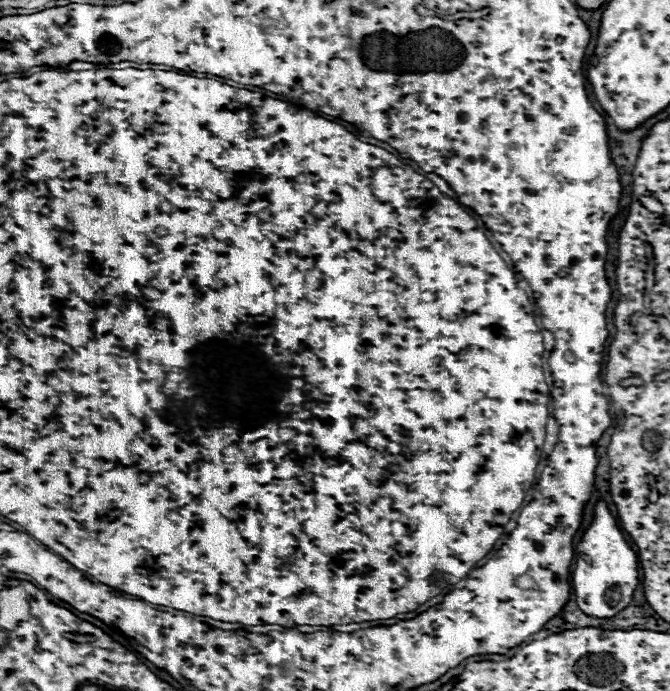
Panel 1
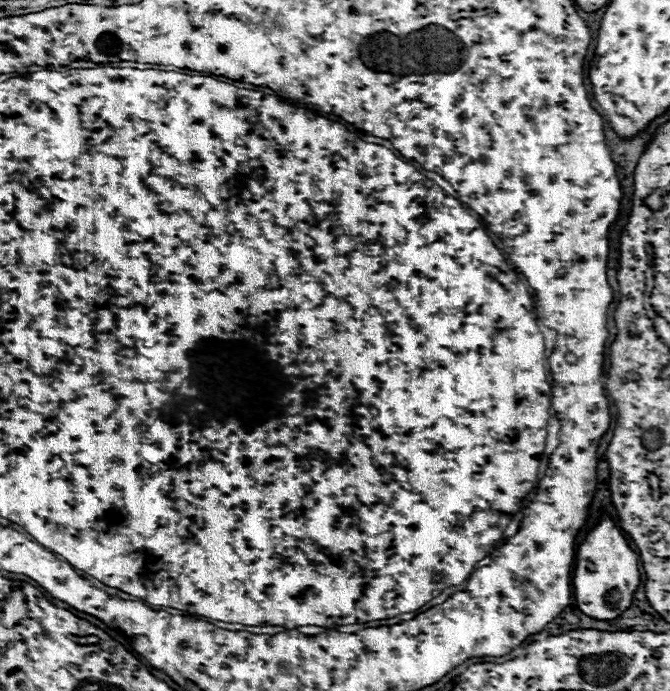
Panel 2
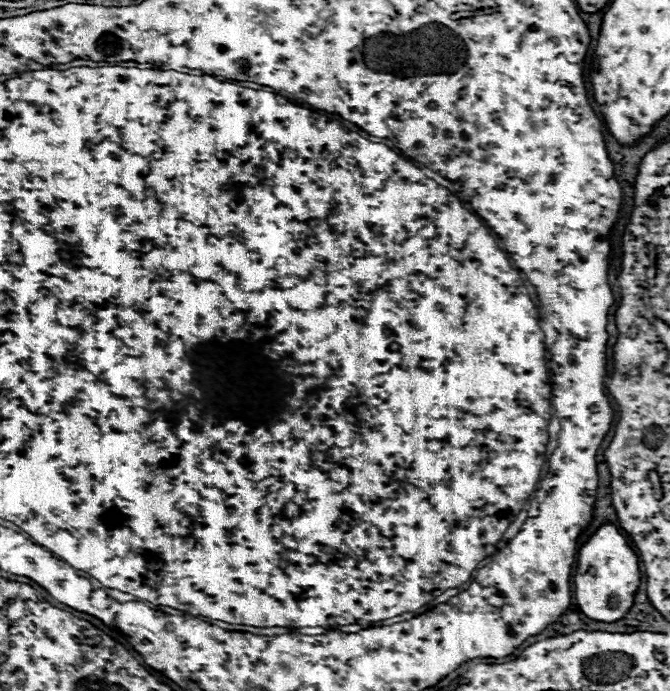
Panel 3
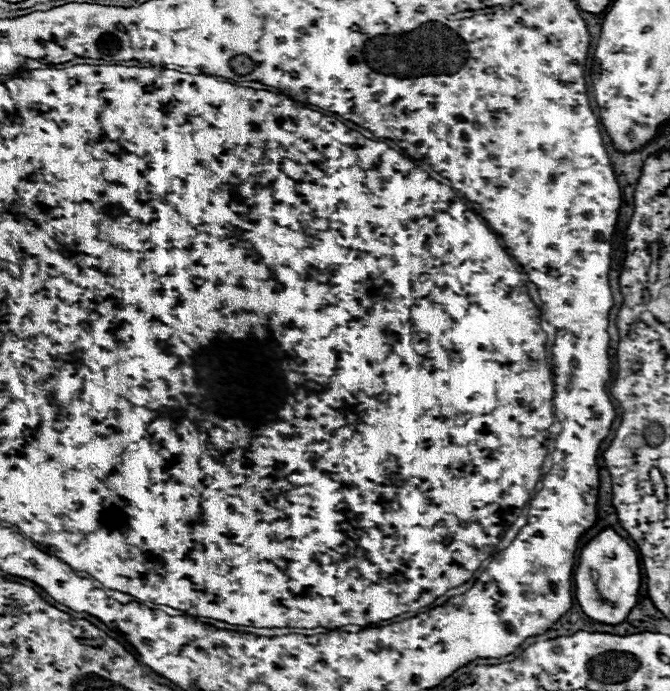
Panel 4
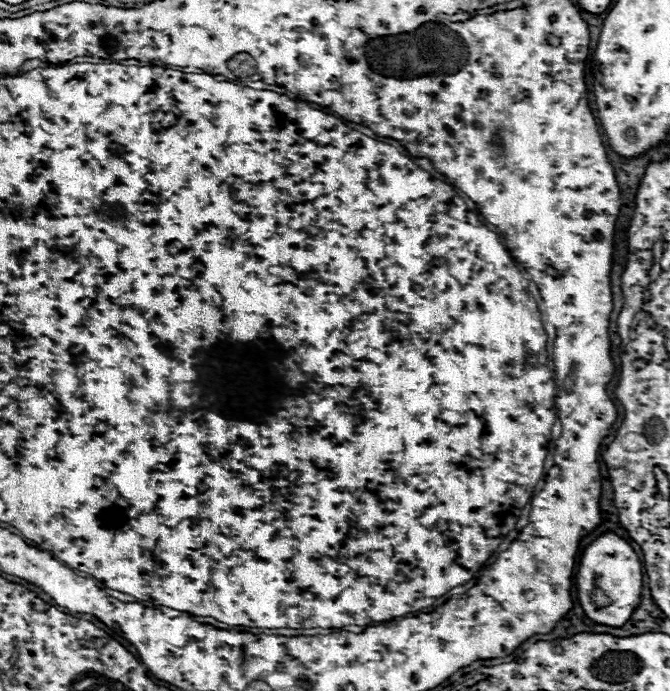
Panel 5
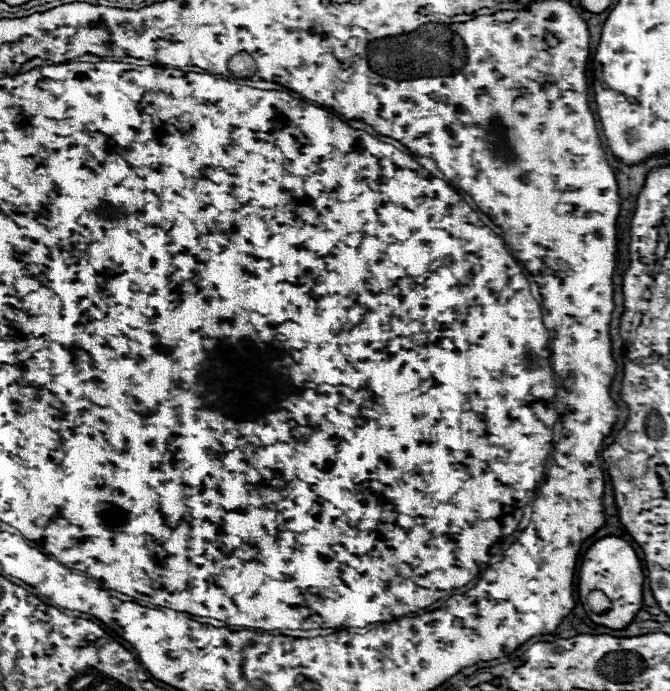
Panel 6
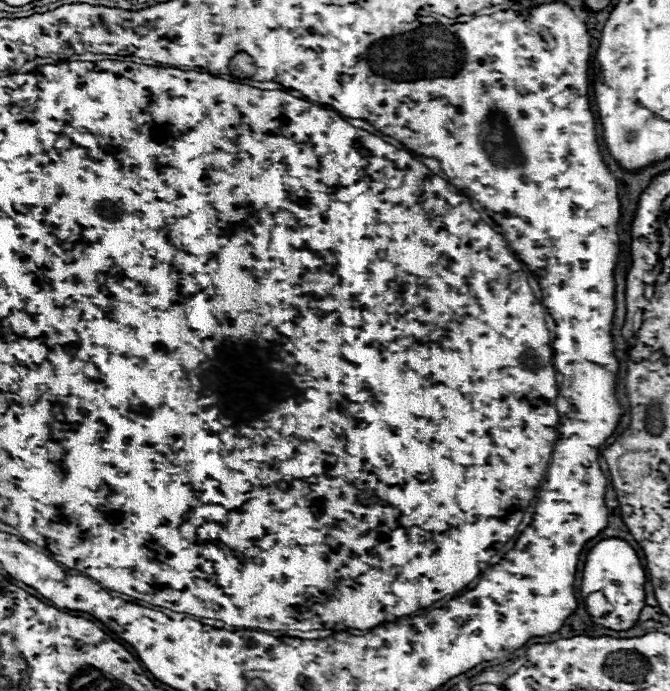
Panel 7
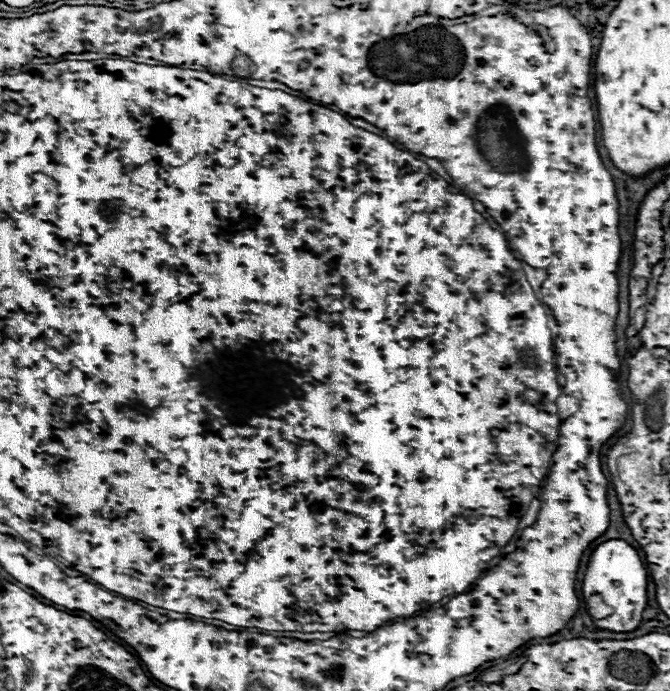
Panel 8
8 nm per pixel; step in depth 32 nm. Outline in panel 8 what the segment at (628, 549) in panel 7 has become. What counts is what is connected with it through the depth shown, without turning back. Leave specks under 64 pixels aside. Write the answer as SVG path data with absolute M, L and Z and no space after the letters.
M608 540L594 548L584 582L582 582L582 596L590 598L592 594L602 594L604 604L612 606L614 614L604 620L594 620L594 624L602 630L612 632L632 632L642 624L642 612L648 606L648 572L638 556L638 552L622 540Z

